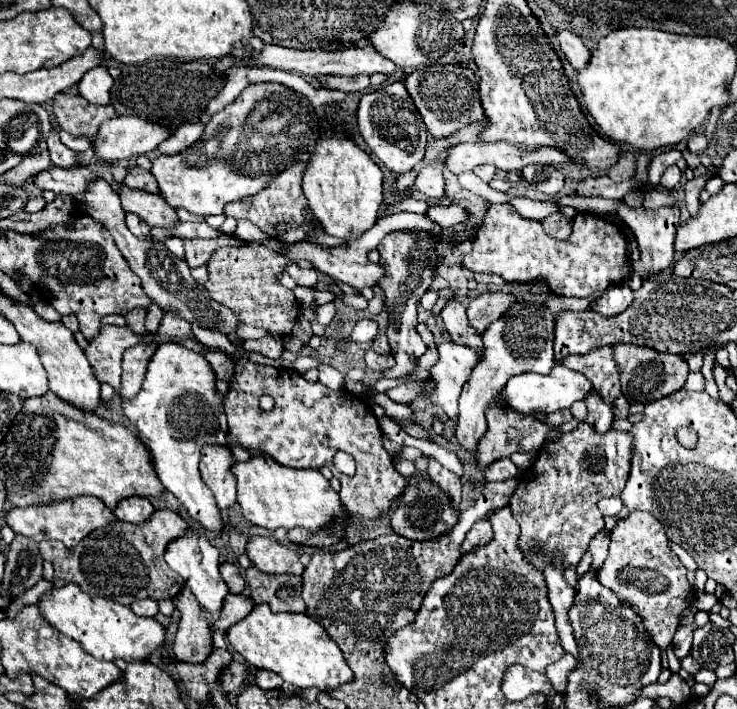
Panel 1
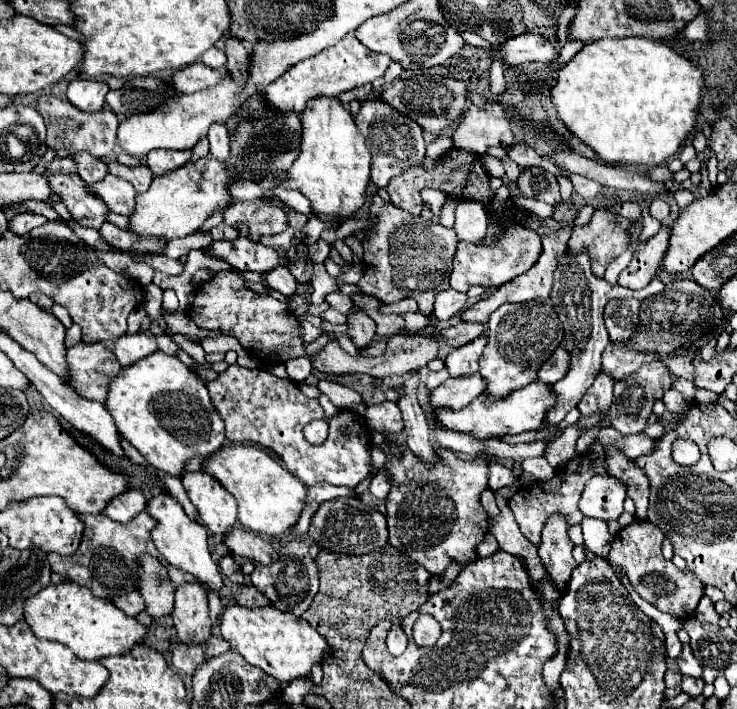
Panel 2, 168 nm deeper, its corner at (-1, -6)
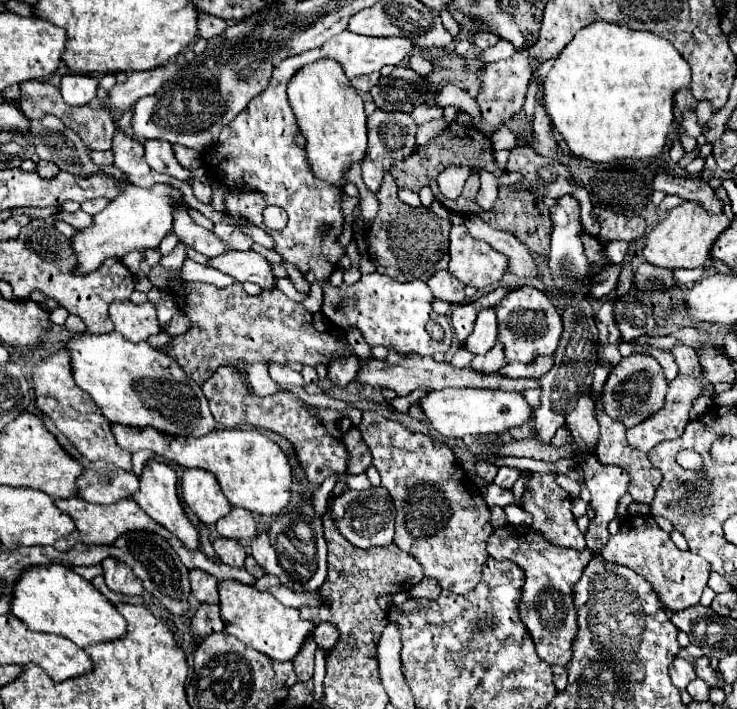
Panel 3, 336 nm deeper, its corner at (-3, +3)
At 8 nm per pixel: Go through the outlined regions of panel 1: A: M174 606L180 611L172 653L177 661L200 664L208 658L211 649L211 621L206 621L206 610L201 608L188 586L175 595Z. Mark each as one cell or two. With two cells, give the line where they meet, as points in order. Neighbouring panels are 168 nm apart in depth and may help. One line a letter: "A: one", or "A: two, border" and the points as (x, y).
A: one

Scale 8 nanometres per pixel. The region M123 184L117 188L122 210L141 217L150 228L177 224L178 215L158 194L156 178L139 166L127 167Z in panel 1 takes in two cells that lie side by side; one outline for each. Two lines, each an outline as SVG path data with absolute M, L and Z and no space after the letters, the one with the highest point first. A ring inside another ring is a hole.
M139 166L127 167L127 171L123 184L126 184L128 188L158 194L157 181L151 171L146 171Z
M120 184L117 188L122 210L141 217L150 228L167 228L177 224L178 215L172 206L168 206L159 194L128 188Z

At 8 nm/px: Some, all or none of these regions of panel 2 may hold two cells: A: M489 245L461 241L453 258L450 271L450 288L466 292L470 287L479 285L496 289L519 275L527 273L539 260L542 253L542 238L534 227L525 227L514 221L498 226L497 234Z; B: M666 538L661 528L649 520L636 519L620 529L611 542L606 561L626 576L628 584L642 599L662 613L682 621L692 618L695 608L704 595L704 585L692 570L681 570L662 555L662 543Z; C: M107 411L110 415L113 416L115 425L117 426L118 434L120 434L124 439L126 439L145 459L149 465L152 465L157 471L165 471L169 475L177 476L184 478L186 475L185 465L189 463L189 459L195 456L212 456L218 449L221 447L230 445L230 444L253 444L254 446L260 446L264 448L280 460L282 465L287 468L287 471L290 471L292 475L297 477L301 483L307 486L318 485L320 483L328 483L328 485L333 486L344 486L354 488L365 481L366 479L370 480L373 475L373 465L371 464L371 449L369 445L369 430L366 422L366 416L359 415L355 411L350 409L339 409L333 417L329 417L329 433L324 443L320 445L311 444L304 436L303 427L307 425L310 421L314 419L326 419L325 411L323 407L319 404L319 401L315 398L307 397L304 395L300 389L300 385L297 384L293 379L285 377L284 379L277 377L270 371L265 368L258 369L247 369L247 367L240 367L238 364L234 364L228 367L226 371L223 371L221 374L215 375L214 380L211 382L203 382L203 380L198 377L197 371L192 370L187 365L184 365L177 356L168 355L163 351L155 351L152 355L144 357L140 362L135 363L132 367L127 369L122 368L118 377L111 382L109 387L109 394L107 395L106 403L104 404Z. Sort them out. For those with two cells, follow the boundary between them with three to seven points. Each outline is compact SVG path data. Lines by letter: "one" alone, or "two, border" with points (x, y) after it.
A: one
B: one
C: two, border (207, 383), (205, 385), (210, 401), (224, 423), (224, 434), (227, 444)

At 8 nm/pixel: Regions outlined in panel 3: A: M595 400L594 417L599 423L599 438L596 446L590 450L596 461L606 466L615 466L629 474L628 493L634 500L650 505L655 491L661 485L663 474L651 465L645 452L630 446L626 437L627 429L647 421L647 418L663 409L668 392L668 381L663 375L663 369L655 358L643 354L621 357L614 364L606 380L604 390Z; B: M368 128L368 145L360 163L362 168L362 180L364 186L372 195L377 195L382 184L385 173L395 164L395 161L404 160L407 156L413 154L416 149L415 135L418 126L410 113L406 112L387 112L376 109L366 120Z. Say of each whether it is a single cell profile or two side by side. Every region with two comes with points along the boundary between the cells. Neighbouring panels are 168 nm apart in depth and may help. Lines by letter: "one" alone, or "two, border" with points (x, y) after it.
A: two, border (600, 396), (602, 408), (605, 412), (613, 419), (620, 421), (626, 429)
B: one

